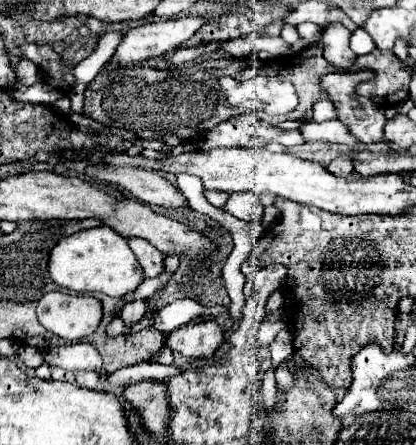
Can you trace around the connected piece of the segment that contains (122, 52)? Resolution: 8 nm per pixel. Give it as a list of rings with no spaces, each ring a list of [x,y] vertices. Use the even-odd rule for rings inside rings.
[[[183,16],[183,18],[171,18],[161,22],[145,22],[141,26],[135,26],[123,34],[121,44],[115,50],[115,56],[109,60],[111,68],[123,68],[123,66],[137,66],[139,62],[155,56],[169,54],[177,50],[183,42],[187,42],[201,26],[205,24],[203,16]]]

